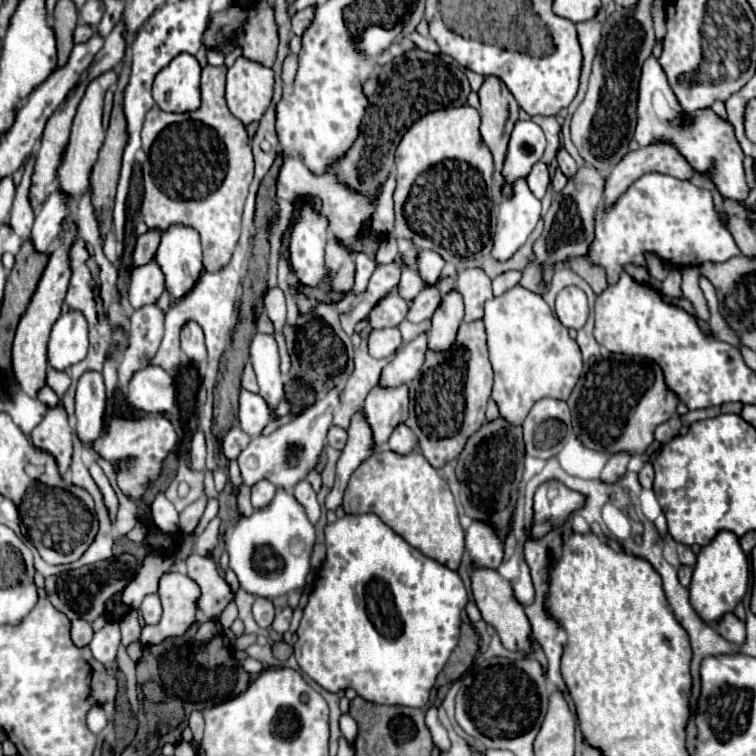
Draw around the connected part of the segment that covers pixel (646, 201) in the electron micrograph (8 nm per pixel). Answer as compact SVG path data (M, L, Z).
M650 172L638 178L610 208L600 206L594 216L594 242L590 244L590 250L586 254L586 260L590 264L598 264L606 270L608 284L618 282L620 272L626 264L642 266L646 268L646 254L652 252L658 258L666 262L670 268L684 268L684 266L700 266L704 262L726 262L732 256L738 256L740 250L728 232L724 220L714 208L714 200L710 190L698 188L688 180L678 180L668 174Z

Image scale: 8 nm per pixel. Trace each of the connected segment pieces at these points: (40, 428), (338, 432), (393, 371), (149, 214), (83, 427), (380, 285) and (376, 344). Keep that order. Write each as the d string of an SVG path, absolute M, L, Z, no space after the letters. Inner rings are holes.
M62 406L46 412L44 420L32 430L32 442L36 448L54 456L58 472L64 476L72 458L72 428Z
M332 426L332 428L330 428L330 432L328 432L328 444L330 444L332 448L342 450L342 448L346 446L346 440L348 440L346 430L342 430L342 428L338 428L338 426Z
M422 332L418 338L410 340L396 352L394 360L382 372L382 378L380 378L382 386L398 386L404 382L412 382L418 376L418 370L422 368L422 362L428 350L426 338L428 334Z
M206 66L202 70L202 104L194 112L164 112L158 106L146 114L142 128L142 148L149 162L142 165L144 194L142 198L142 220L150 230L166 232L170 226L180 224L194 228L200 234L200 244L204 252L204 270L218 272L226 262L230 262L234 248L240 238L240 220L248 194L248 186L254 178L254 160L250 152L250 138L244 124L234 118L224 102L224 80L226 66Z
M84 372L76 388L76 434L84 446L100 436L104 406L106 386L102 372Z
M390 262L386 266L378 266L368 282L368 288L362 296L356 298L354 308L350 314L342 314L342 328L346 330L346 334L352 336L355 332L355 326L370 314L370 310L384 298L388 296L400 282L400 266L396 262Z
M380 328L368 334L368 352L374 358L388 358L398 350L400 344L402 344L402 336L398 328Z

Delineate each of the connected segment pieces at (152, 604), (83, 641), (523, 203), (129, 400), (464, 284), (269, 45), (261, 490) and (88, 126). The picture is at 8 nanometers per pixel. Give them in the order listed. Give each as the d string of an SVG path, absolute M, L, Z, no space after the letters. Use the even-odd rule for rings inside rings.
M156 594L146 596L144 602L142 602L142 606L140 606L140 612L142 612L146 624L158 624L160 618L162 618L162 604L160 604L160 598L158 598Z
M78 620L78 622L72 622L72 630L70 630L70 634L72 634L72 642L74 642L74 646L84 648L84 646L90 644L94 632L92 632L92 626L90 626L88 622Z
M526 178L514 182L514 194L500 204L498 230L494 236L492 254L498 260L508 260L530 236L540 220L540 200L528 188Z
M146 366L130 378L126 386L126 410L168 412L176 406L176 388L172 376L158 366Z
M464 266L458 270L456 290L464 298L466 306L466 322L474 322L482 318L484 302L492 298L492 280L480 266Z
M270 4L260 6L246 22L246 36L242 38L242 54L248 60L272 66L278 50L278 24Z
M260 480L252 486L252 506L254 510L262 510L266 508L272 500L274 500L274 494L276 494L276 486L266 482L266 480Z
M110 70L102 76L98 76L96 80L90 82L80 106L78 106L78 112L76 112L76 118L74 118L74 124L72 124L72 134L70 134L70 142L66 146L66 152L64 152L64 162L62 166L58 168L58 182L60 182L60 188L64 192L68 192L70 196L78 196L80 192L86 192L88 190L88 176L90 176L90 170L98 158L98 152L102 148L102 142L104 142L104 128L102 128L102 100L104 100L104 92L108 90L110 84L116 82L116 72Z

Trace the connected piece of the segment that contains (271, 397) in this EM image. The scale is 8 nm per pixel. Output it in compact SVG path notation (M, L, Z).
M256 334L250 346L250 362L254 366L254 372L258 376L260 396L270 404L270 408L276 408L276 404L284 396L284 382L280 372L280 354L278 344L272 334Z

